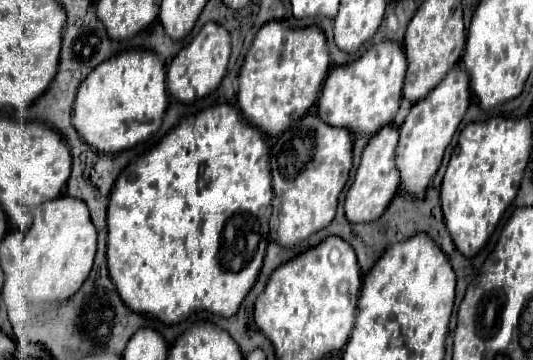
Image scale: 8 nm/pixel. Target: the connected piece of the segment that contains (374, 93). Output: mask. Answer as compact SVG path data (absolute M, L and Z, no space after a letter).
M391 40L369 46L363 56L349 64L335 66L325 80L317 102L321 120L325 120L329 126L347 128L353 134L373 136L379 128L391 124L397 114L405 70L407 56L403 48Z

